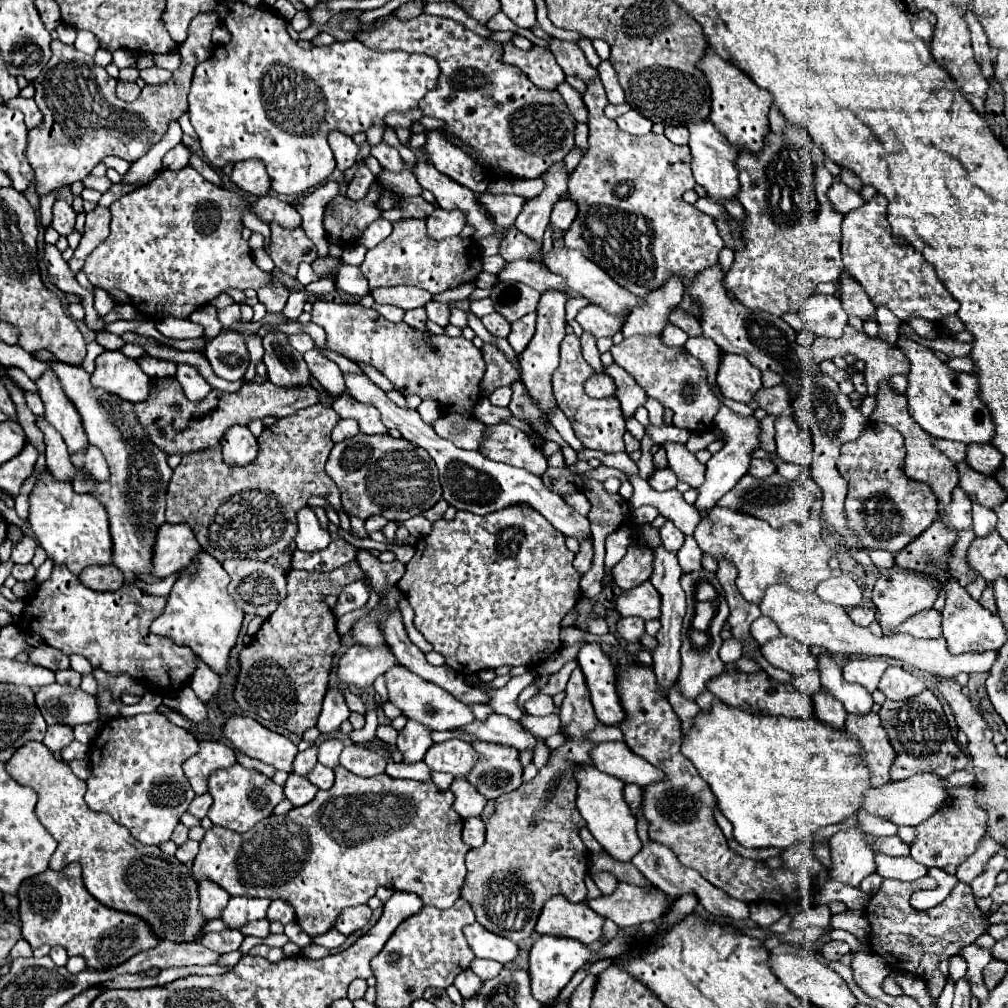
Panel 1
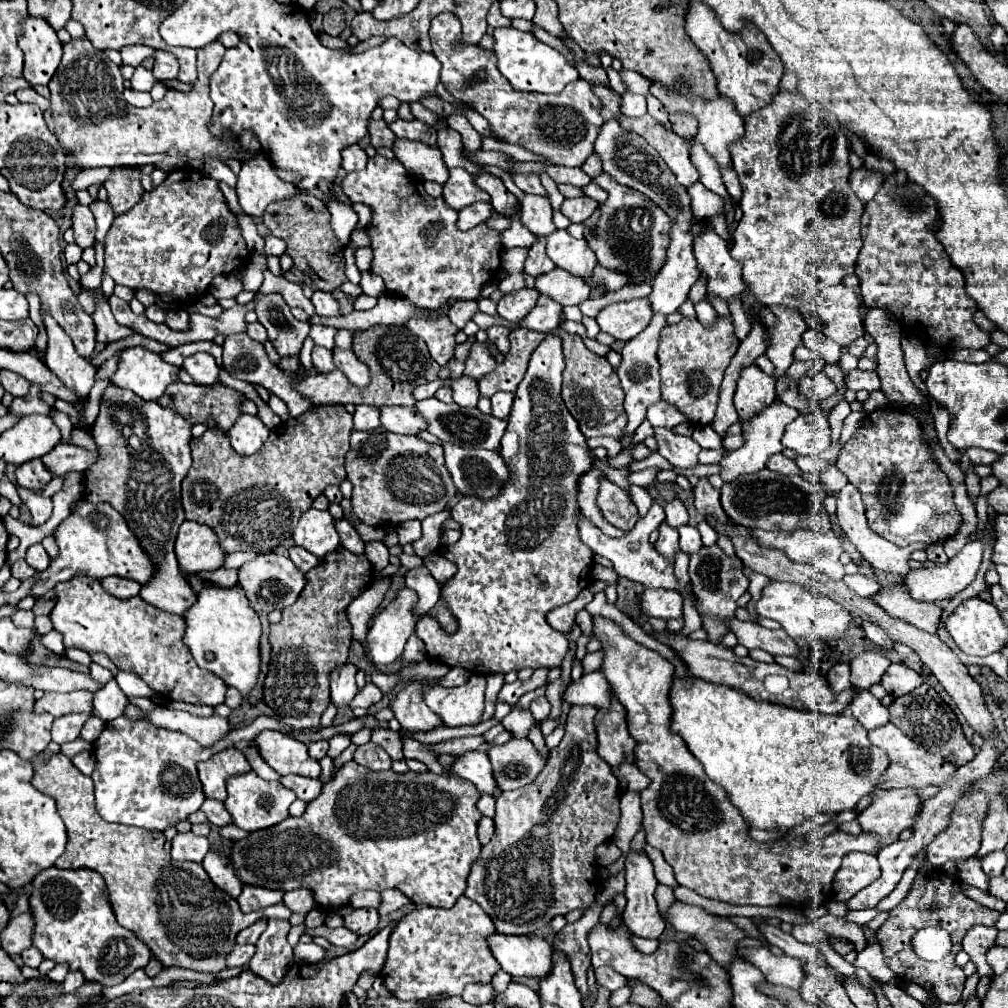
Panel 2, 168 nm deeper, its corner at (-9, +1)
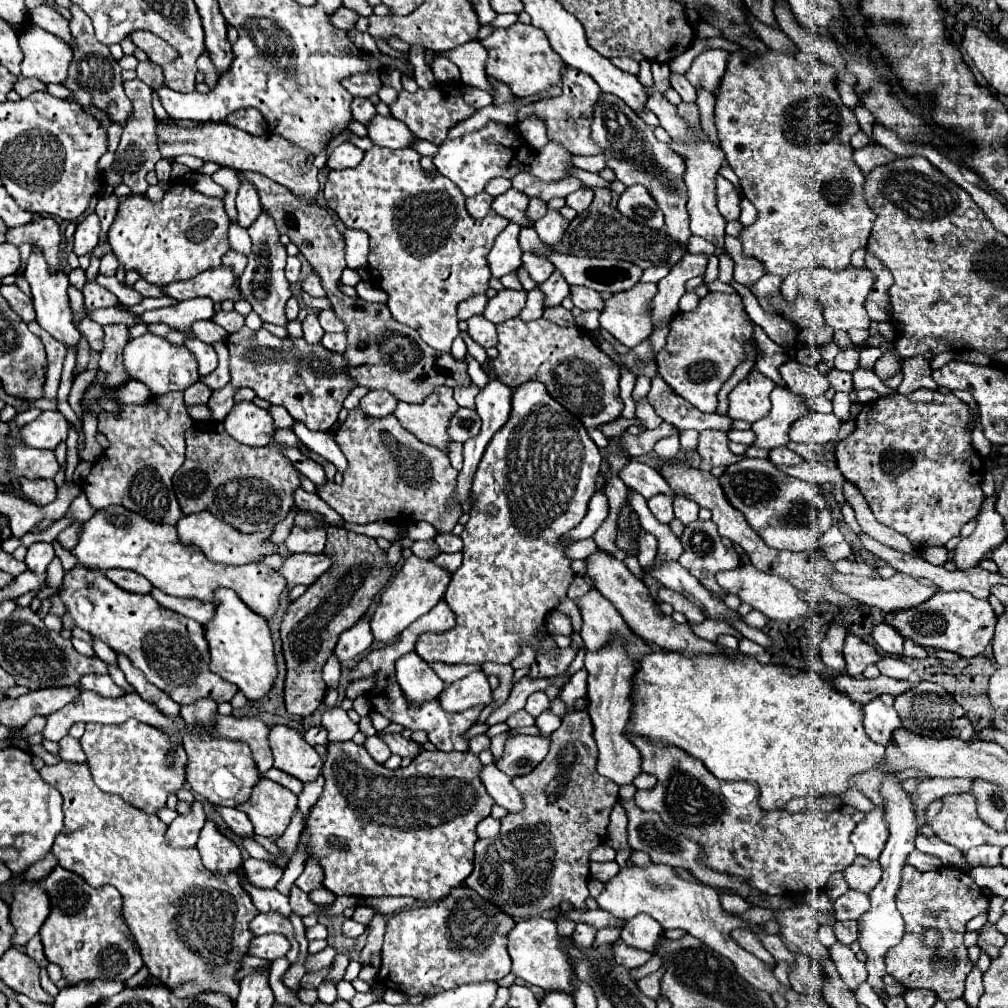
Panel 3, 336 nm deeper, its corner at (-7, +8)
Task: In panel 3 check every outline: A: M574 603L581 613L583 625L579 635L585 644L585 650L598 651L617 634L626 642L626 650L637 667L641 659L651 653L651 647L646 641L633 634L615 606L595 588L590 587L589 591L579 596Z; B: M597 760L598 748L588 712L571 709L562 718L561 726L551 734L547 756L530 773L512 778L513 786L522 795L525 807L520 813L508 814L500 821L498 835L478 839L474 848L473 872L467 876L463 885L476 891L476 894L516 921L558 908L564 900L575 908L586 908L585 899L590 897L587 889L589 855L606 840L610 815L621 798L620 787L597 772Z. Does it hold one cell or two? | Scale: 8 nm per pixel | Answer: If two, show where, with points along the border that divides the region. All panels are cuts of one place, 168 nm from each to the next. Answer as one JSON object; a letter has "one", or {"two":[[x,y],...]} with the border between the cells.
{"A":"one","B":"one"}

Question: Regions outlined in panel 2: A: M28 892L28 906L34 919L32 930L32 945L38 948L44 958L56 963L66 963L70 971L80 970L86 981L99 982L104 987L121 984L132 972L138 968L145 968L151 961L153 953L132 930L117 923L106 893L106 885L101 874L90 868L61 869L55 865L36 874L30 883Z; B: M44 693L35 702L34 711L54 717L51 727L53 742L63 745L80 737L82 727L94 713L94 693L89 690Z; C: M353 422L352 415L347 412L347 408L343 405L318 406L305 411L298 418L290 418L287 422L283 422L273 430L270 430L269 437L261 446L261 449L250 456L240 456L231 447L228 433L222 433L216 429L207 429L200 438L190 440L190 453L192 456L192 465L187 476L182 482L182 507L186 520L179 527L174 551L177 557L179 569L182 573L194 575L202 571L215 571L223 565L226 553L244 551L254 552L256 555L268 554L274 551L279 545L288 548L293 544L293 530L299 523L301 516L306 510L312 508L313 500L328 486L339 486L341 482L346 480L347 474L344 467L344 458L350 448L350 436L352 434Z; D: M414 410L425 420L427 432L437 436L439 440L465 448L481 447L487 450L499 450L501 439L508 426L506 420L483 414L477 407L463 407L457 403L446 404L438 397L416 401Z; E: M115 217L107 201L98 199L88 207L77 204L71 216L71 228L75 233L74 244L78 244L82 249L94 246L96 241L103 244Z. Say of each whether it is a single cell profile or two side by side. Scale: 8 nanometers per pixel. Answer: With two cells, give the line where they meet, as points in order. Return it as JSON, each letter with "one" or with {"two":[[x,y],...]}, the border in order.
{"A":"one","B":{"two":[[89,715],[86,712],[75,712],[54,718]]},"C":{"two":[[186,520],[191,519],[206,525],[216,535],[218,544],[225,553]]},"D":"one","E":{"two":[[88,206],[95,222],[96,240]]}}

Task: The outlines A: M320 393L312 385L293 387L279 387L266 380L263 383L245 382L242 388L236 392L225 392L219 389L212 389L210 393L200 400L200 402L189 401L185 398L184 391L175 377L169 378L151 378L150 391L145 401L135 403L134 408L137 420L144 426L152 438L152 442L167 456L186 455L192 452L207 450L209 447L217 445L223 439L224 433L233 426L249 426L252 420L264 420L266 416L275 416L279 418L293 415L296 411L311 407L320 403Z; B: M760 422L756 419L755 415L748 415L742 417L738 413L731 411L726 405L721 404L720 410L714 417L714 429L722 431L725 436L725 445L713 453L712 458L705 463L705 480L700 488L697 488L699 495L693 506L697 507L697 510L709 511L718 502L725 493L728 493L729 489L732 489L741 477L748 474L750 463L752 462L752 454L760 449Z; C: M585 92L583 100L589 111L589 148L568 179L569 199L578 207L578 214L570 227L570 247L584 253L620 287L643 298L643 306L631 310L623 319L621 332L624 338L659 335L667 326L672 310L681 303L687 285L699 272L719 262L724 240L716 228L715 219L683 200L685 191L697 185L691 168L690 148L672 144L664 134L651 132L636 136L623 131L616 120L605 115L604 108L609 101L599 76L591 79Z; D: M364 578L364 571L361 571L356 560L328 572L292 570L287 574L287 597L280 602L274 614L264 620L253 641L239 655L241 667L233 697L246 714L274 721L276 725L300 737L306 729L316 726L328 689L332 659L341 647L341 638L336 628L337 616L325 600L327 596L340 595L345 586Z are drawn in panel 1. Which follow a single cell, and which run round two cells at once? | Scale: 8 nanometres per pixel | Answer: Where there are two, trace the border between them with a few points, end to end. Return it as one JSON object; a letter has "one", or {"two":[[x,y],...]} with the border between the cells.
{"A":"one","B":"one","C":{"two":[[685,287],[680,278],[672,274],[665,283],[650,290],[643,298]]},"D":"one"}

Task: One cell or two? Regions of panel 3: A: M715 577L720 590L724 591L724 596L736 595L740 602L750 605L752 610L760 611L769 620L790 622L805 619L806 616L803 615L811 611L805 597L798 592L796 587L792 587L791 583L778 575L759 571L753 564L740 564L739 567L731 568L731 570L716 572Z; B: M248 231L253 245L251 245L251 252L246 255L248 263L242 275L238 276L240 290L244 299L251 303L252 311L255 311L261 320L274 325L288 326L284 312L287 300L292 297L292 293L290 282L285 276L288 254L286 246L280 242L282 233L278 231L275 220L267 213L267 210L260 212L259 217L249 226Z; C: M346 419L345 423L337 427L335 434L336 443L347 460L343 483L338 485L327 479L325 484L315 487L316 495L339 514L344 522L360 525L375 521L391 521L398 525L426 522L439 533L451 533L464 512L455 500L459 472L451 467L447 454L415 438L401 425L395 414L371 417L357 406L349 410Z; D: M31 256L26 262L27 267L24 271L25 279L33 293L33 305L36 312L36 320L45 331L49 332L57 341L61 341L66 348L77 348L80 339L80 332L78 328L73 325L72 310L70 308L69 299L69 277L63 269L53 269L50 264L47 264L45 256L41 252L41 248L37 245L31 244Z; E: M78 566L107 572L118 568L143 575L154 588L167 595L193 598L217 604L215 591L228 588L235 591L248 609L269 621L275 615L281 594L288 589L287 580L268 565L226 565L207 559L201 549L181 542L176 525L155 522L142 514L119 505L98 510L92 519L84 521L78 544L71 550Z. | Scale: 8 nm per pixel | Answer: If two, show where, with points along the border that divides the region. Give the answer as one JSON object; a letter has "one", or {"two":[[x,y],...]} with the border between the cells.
{"A":"one","B":"one","C":"one","D":"one","E":"one"}

